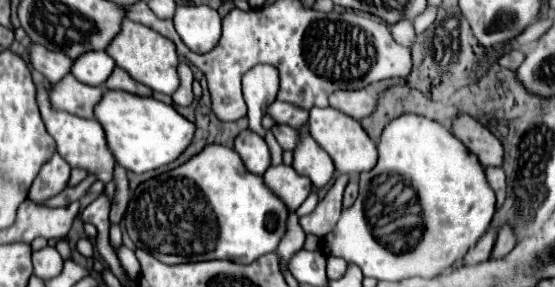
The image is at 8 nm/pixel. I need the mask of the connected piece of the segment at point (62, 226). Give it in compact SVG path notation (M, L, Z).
M26 200L18 208L16 226L26 226L26 242L32 242L38 236L66 238L78 212L80 212L80 202L72 202L66 208L50 208Z

